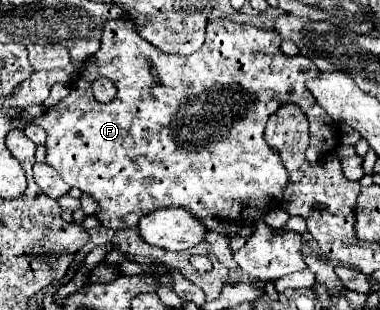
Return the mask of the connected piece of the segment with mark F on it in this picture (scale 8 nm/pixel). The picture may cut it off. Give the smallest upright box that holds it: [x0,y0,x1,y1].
[41,19,337,281]

